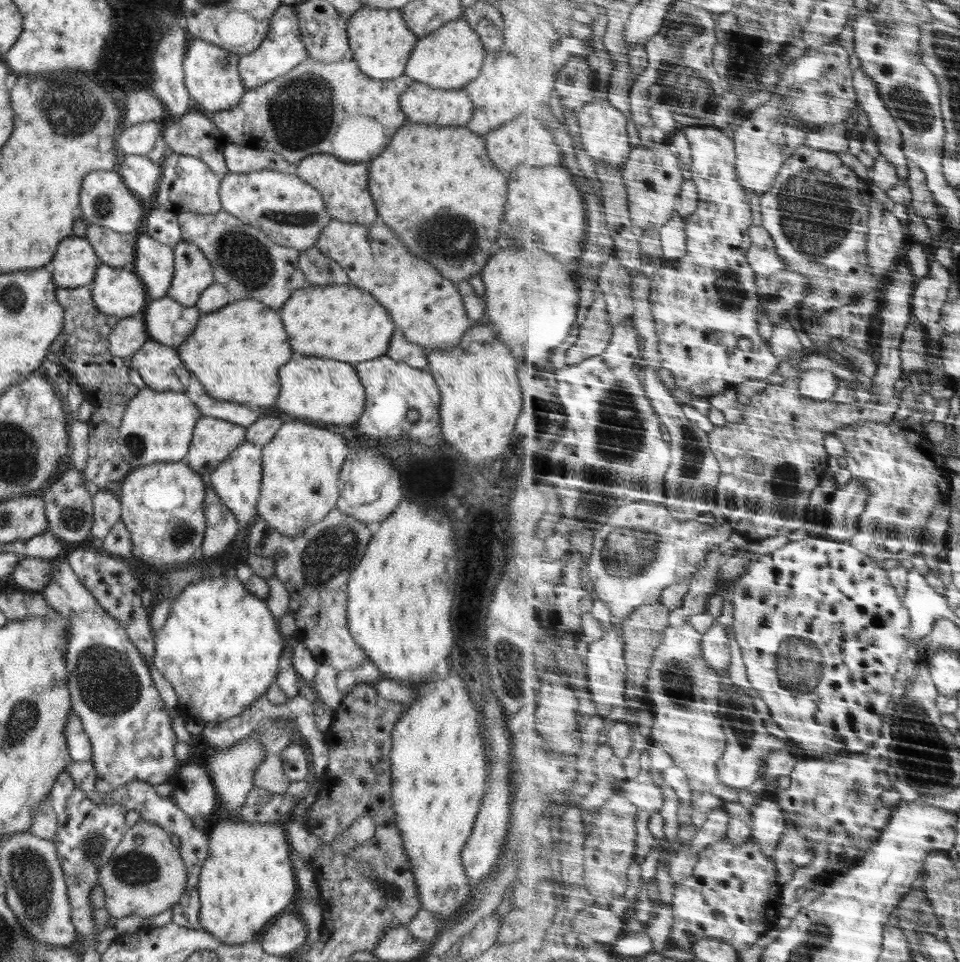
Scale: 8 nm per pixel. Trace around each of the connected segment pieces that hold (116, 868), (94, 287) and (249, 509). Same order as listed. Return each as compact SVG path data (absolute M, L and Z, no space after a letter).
M143 818L128 828L113 855L100 867L99 885L105 896L104 908L110 919L136 914L144 919L172 908L186 890L187 872L179 848L172 844L170 833Z
M104 263L96 267L89 289L94 297L94 307L102 314L119 319L144 310L150 301L133 270L112 268Z
M244 440L207 476L213 491L220 497L221 503L234 514L242 528L255 522L257 502L261 491L262 448Z

